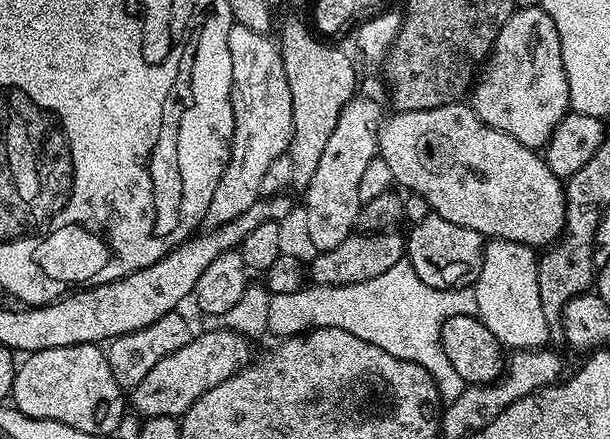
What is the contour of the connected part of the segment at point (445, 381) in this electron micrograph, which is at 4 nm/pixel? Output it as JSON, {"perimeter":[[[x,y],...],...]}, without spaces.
{"perimeter":[[[402,261],[391,265],[387,273],[371,277],[371,281],[338,287],[309,285],[295,293],[270,295],[269,301],[269,335],[300,335],[315,327],[347,329],[347,333],[371,345],[379,345],[379,349],[383,349],[383,353],[391,353],[391,357],[421,365],[435,381],[442,404],[455,401],[466,389],[463,377],[455,373],[455,365],[447,361],[447,353],[441,344],[441,330],[451,317],[477,315],[477,298],[473,287],[444,291],[423,285],[423,281],[419,281],[419,273],[415,273],[408,261]]]}

